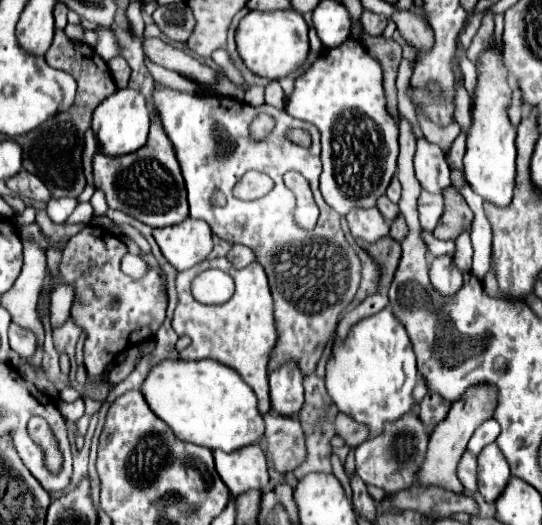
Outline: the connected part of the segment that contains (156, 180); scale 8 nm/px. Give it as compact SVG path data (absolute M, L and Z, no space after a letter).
M152 114L152 126L148 142L126 156L94 156L94 184L96 188L104 190L108 206L122 210L136 220L160 228L160 226L174 226L188 218L188 202L186 202L186 186L180 174L178 160L174 156L174 148L168 136L162 132L160 120Z

